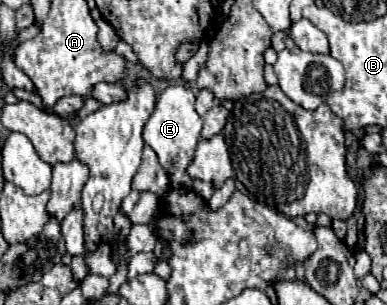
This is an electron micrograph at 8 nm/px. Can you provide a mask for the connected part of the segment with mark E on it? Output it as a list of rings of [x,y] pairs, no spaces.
[[[182,84],[168,86],[158,96],[156,108],[142,130],[144,144],[148,144],[156,152],[160,166],[166,170],[172,182],[172,188],[186,188],[186,190],[192,188],[192,178],[186,174],[186,166],[190,166],[190,158],[194,158],[194,150],[200,138],[200,128],[202,128],[202,118],[194,110],[194,100],[196,96],[192,94],[190,88]]]

